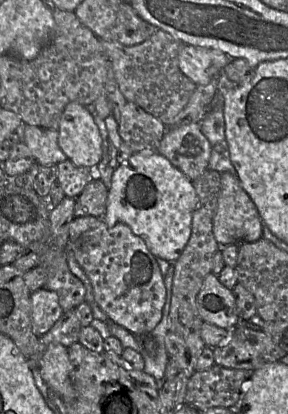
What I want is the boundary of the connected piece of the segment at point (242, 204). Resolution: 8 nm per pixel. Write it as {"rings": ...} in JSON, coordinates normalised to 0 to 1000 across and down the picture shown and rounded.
{"rings":[[[767,418],[767,454],[740,527],[740,565],[764,594],[913,575],[913,534],[826,428]]]}

